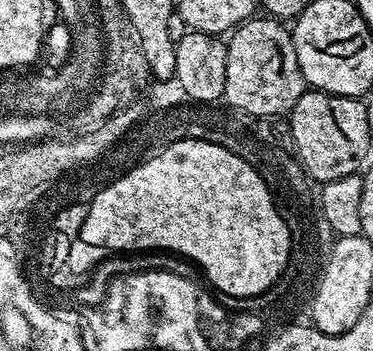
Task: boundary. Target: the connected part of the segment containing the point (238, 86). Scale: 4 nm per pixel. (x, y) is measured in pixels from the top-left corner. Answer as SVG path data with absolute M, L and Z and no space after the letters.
M252 18L240 24L230 33L229 39L226 41L227 65L225 66L223 100L237 112L248 112L251 116L279 118L290 113L297 98L303 96L305 81L301 74L301 66L297 66L297 50L295 43L291 41L291 32L283 29L286 27L274 18L259 19Z

